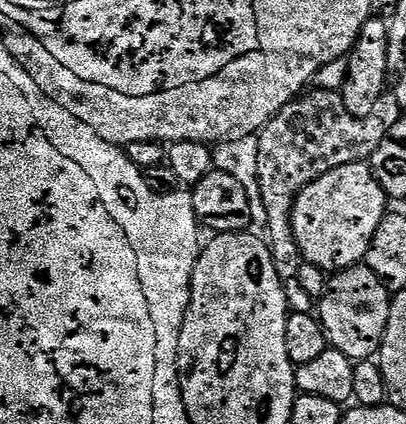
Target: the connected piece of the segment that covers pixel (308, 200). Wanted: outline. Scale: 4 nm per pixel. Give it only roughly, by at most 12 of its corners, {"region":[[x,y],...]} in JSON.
{"region":[[368,162],[319,177],[297,197],[304,262],[358,266],[385,221]]}

